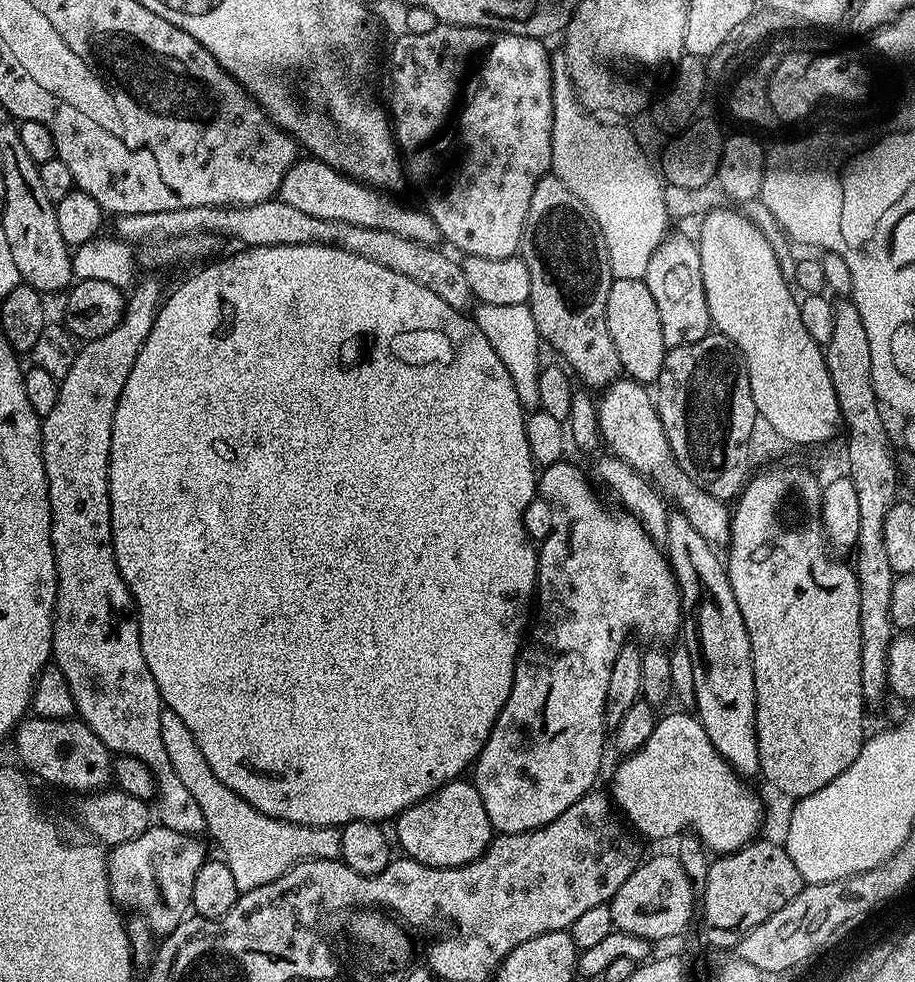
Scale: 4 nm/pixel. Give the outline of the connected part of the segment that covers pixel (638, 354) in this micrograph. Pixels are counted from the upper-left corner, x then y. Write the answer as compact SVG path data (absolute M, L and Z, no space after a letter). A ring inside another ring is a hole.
M642 278L613 279L606 298L606 326L610 326L610 338L614 338L614 350L618 350L623 375L645 386L655 385L662 374L668 348L662 338L662 314L658 314L650 286Z

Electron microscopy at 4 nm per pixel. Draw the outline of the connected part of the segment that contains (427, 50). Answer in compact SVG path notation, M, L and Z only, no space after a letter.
M439 22L431 31L426 34L401 34L396 40L396 45L392 48L392 57L388 60L388 100L386 99L386 108L390 113L392 121L392 134L396 138L396 146L400 149L400 155L403 163L406 165L406 172L409 177L412 176L420 183L420 188L424 191L424 204L429 216L438 226L441 237L445 241L449 240L457 253L464 256L477 256L478 258L510 258L517 255L520 250L520 239L522 238L522 230L526 226L526 214L530 214L530 194L534 194L534 186L538 186L538 182L543 176L549 175L552 167L552 65L553 57L548 57L547 43L544 40L535 40L529 36L519 36L518 34L510 34L509 32L494 32L490 28L463 28L457 24L446 24Z

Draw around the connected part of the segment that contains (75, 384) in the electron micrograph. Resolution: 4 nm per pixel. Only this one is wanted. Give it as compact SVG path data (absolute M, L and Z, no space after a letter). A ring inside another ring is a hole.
M142 280L127 293L124 317L118 326L114 326L110 334L102 334L102 338L87 341L77 351L70 374L60 381L58 403L48 416L43 417L40 426L56 563L52 660L58 670L66 674L66 686L70 686L76 716L98 734L108 751L116 756L138 758L150 766L156 779L158 799L154 804L154 816L160 819L157 820L159 827L200 838L208 831L206 818L202 818L202 810L190 790L186 790L178 774L174 774L174 766L170 766L166 746L162 743L162 705L154 674L150 674L150 666L146 666L146 658L142 658L139 615L134 618L96 618L96 628L92 630L88 626L92 620L90 598L86 598L90 596L90 574L98 574L92 578L96 578L100 590L106 592L100 598L116 606L112 612L137 612L136 601L132 599L114 558L108 459L114 410L122 386L126 386L126 378L130 378L130 370L134 370L134 358L138 358L162 303L159 282Z

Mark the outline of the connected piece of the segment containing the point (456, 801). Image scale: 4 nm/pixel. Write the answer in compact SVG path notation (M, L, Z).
M457 778L395 817L394 840L405 857L435 868L457 868L474 862L494 839L494 829L475 783Z

